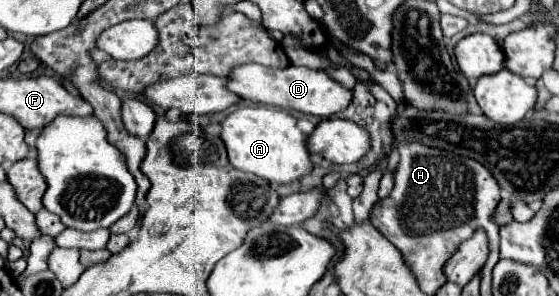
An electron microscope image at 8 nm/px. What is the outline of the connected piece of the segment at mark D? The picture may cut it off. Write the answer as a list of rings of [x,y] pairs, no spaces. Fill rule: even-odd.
[[[246,64],[246,66],[236,66],[228,78],[226,78],[226,88],[240,98],[264,104],[264,106],[274,106],[282,110],[298,110],[304,114],[314,114],[320,118],[328,118],[340,110],[344,110],[350,100],[352,100],[352,90],[340,86],[338,82],[330,80],[324,72],[312,70],[306,66],[288,66],[288,68],[266,68],[262,64]]]

